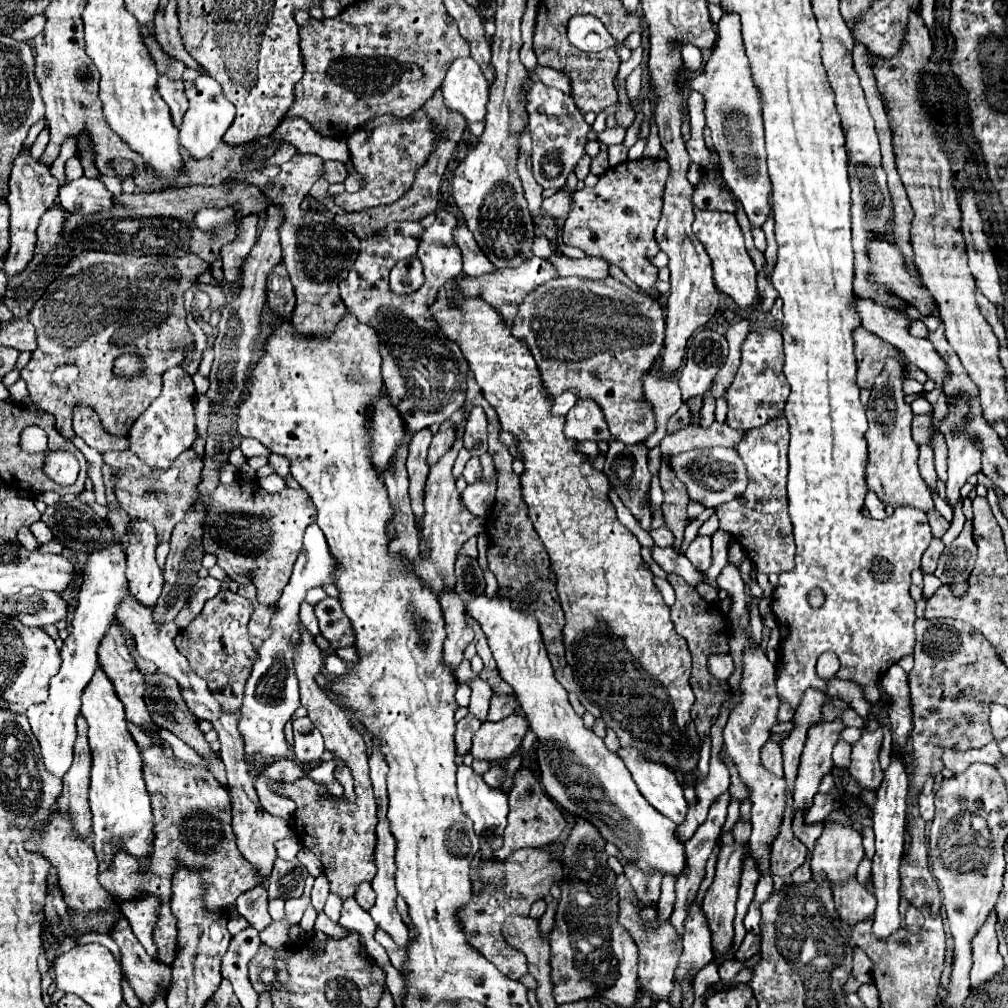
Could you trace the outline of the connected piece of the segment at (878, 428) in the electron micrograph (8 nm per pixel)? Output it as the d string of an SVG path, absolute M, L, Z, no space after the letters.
M888 362L884 366L884 374L876 378L876 386L866 404L868 416L868 432L864 434L868 442L868 464L866 464L866 486L868 492L874 492L884 506L912 506L922 512L934 510L932 496L924 486L924 480L918 474L918 444L912 440L912 408L904 402L902 392L904 382L904 366L896 366L896 362Z

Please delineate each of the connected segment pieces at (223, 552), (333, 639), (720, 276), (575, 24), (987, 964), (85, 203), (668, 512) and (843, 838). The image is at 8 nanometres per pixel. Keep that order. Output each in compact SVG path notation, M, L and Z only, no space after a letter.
M236 476L230 484L218 482L206 504L204 552L214 554L216 564L238 584L252 582L260 604L274 606L302 548L304 530L316 520L318 512L312 498L306 490L288 486L282 492L268 494L260 486L254 488L254 478Z
M324 598L314 604L314 614L318 618L320 634L330 642L334 650L352 646L352 626L348 622L348 616L342 614L342 606L336 598Z
M694 210L694 214L696 214L694 234L704 244L706 252L712 260L716 288L720 292L728 294L738 304L738 308L742 308L742 310L754 308L760 298L758 288L756 288L756 270L744 248L744 236L742 236L742 230L740 230L734 214L712 214L710 210Z
M576 16L568 22L568 40L584 52L602 52L602 50L616 50L622 62L627 61L631 51L624 45L618 44L606 26L592 16Z
M994 910L988 914L986 922L978 928L976 936L972 938L972 970L970 970L970 984L976 988L992 980L1004 968L1004 960L998 954L998 938L996 938L996 914Z
M82 176L80 180L68 182L59 188L58 198L66 212L90 214L102 208L110 208L112 194L104 188L102 182Z
M666 460L662 462L662 470L660 470L660 486L664 492L662 512L664 512L666 528L672 530L672 534L674 534L674 546L672 548L676 552L680 552L684 528L688 524L688 518L686 518L688 494L684 494L684 484L676 478L676 474L672 474L672 470L668 470Z
M826 820L812 854L812 876L826 874L828 882L848 882L850 876L856 876L862 858L862 834L852 828L852 822Z

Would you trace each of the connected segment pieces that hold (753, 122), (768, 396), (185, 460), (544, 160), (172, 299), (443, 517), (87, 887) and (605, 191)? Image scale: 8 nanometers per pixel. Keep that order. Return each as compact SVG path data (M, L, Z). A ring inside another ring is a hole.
M724 14L718 22L720 40L716 42L706 70L702 74L686 76L682 88L698 90L706 100L706 122L712 130L714 148L720 154L722 178L728 184L730 192L742 202L744 212L752 226L761 227L770 214L770 180L764 170L766 154L764 154L764 128L760 118L760 96L756 94L756 86L752 86L752 78L748 74L748 58L742 48L740 38L740 18L736 14Z
M762 328L754 330L746 336L742 344L742 356L740 356L740 368L736 372L736 378L732 386L726 390L726 402L728 402L728 416L726 424L736 430L750 430L758 428L764 422L782 416L786 398L790 394L788 380L782 374L782 334L774 328Z
M130 450L124 452L104 452L104 464L108 464L120 478L116 480L116 498L120 506L124 506L126 514L130 516L130 522L150 522L156 528L158 542L168 542L174 526L184 520L184 514L194 508L194 504L200 502L200 482L202 482L202 468L204 462L192 452L182 452L168 470L150 468L142 460L138 460L136 454Z
M534 80L524 82L522 90L526 92L528 128L532 132L532 174L544 190L560 190L566 184L568 172L574 170L576 162L584 156L586 134L592 128L584 122L572 96L562 90L546 88L542 82Z
M82 252L64 266L60 276L46 288L42 298L36 300L34 308L30 310L28 318L36 328L38 348L32 352L30 362L20 372L30 398L38 408L54 414L56 428L64 438L74 436L72 408L78 400L88 402L96 410L104 428L110 434L128 434L134 420L162 392L162 374L172 366L180 366L188 350L194 348L194 336L186 324L184 292L192 286L202 286L200 274L208 270L210 264L196 254L174 258ZM124 352L132 352L142 358L142 370L136 378L124 380L114 376L114 360Z
M464 420L456 424L456 440L452 444L452 448L448 450L448 454L444 454L432 468L426 480L426 516L422 520L422 532L424 538L430 546L430 558L420 560L420 564L416 566L416 572L426 580L426 584L430 586L430 590L434 590L436 594L440 594L440 590L444 590L446 586L452 588L454 582L454 562L456 562L456 554L462 548L462 544L484 532L484 518L478 518L474 514L470 514L460 500L460 492L456 490L456 480L452 474L452 464L456 460L458 450L462 448L462 434L464 434Z
M54 804L50 808L50 818L46 820L46 824L40 826L40 838L38 840L26 840L24 848L30 852L38 852L42 854L52 868L58 874L58 884L64 892L64 900L66 904L80 912L80 914L88 914L88 912L96 912L96 910L114 910L114 902L108 896L108 892L96 882L96 874L98 874L98 860L94 854L94 846L90 840L80 838L74 832L74 824L72 824L72 816L70 810L60 810L58 804Z
M642 158L636 162L624 162L606 170L594 188L576 190L572 196L572 208L564 226L564 242L586 252L586 256L598 256L618 266L644 294L654 296L658 268L648 258L656 256L654 232L660 220L662 192L668 178L668 162L662 158Z

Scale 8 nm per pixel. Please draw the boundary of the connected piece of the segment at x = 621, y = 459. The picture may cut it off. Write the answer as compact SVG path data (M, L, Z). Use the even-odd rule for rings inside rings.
M612 440L608 454L606 454L606 464L604 464L604 474L608 476L614 492L620 496L620 500L624 502L624 506L632 512L632 516L640 522L640 526L644 530L650 530L650 522L652 522L652 510L650 510L650 472L648 472L648 458L646 458L646 448L644 444L640 446L624 446L622 442ZM620 470L628 470L628 478L620 478Z

